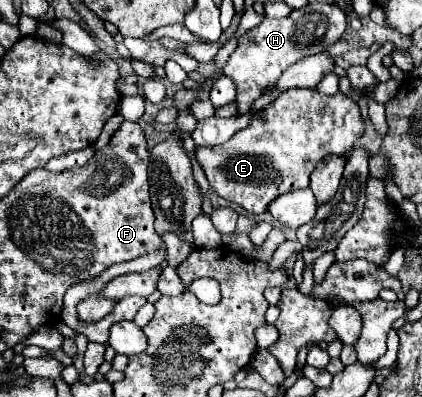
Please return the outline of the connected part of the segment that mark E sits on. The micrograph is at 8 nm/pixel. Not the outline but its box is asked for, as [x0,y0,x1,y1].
[196,88,366,214]

